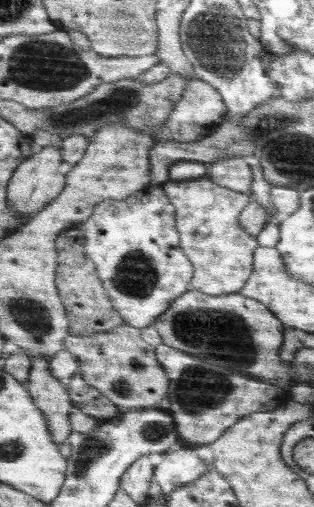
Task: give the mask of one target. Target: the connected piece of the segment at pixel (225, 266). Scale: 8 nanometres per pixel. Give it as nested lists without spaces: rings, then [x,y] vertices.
[[[208,177],[192,181],[167,181],[161,184],[176,212],[176,229],[179,231],[180,248],[193,266],[190,290],[199,290],[211,296],[238,292],[252,274],[254,251],[258,248],[255,237],[239,225],[239,214],[250,203],[250,197],[235,190],[219,186]]]

